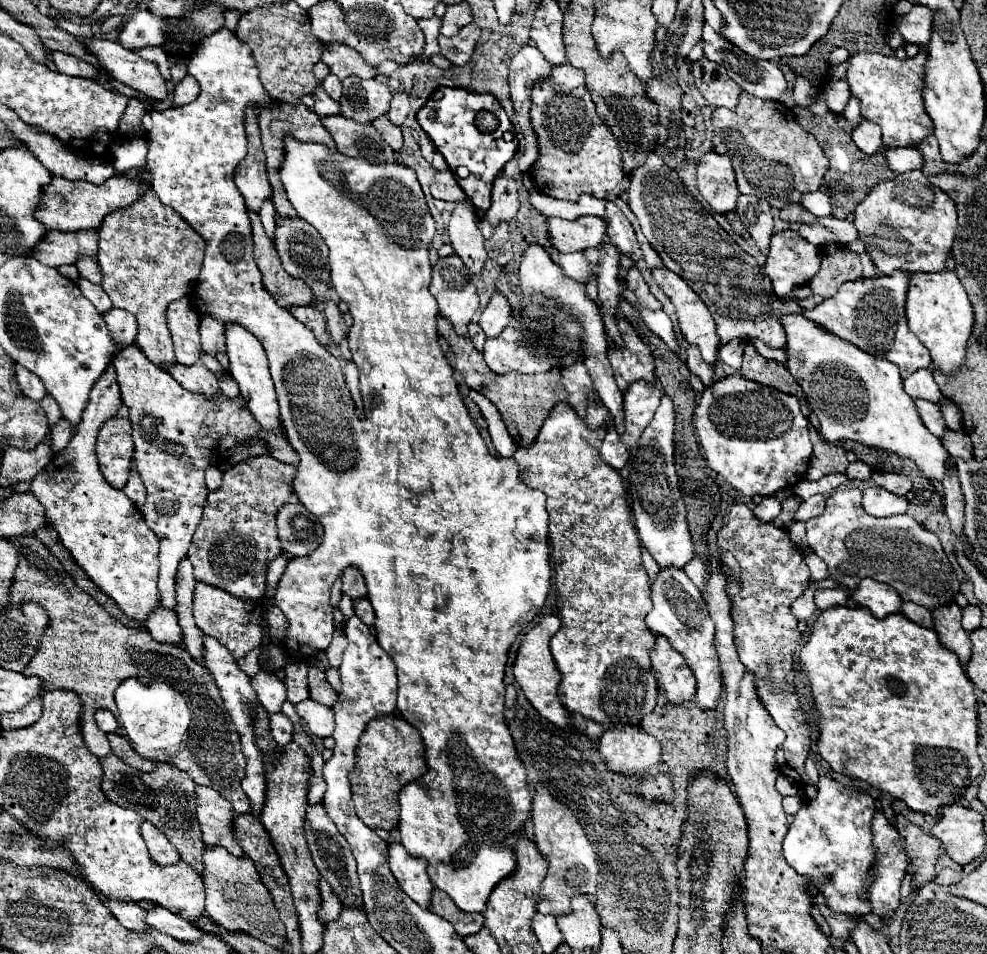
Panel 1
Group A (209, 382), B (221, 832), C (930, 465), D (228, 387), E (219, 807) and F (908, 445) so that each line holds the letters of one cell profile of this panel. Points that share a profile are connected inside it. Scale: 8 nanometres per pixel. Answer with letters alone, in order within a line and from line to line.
A
B E
C F
D

